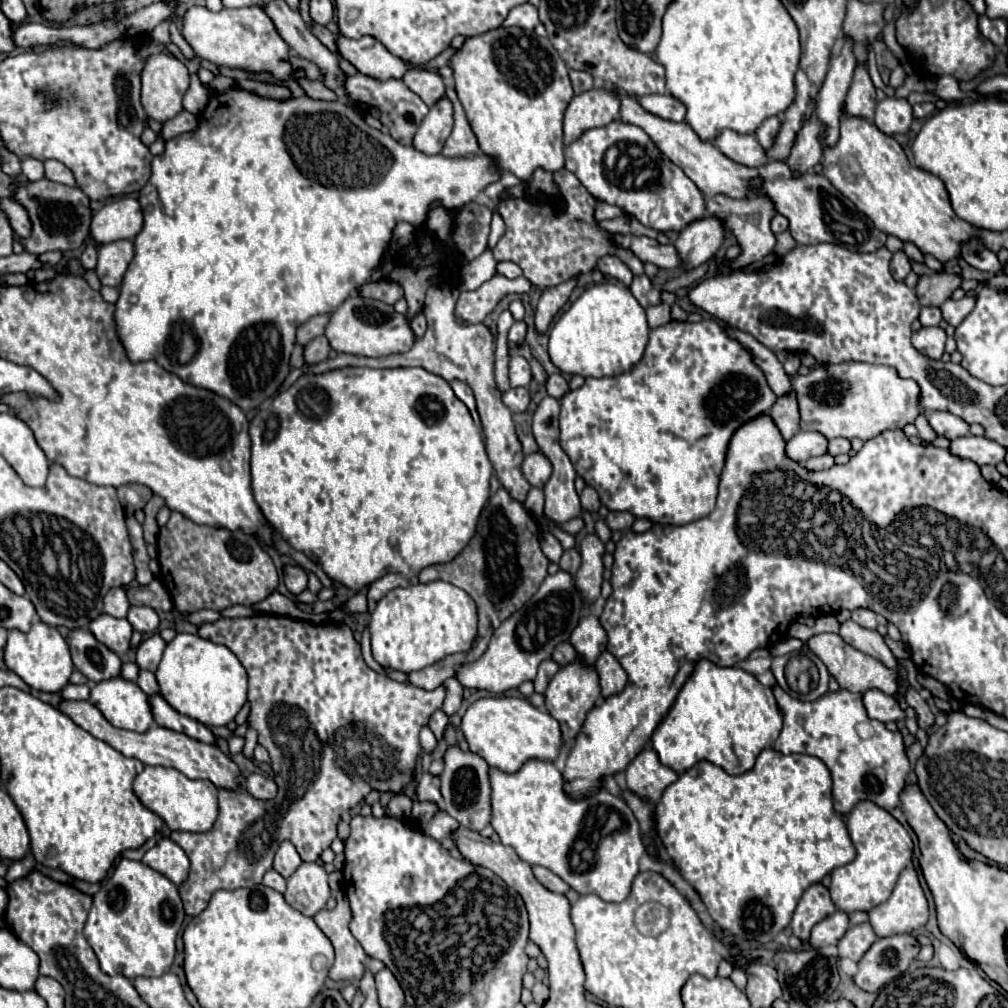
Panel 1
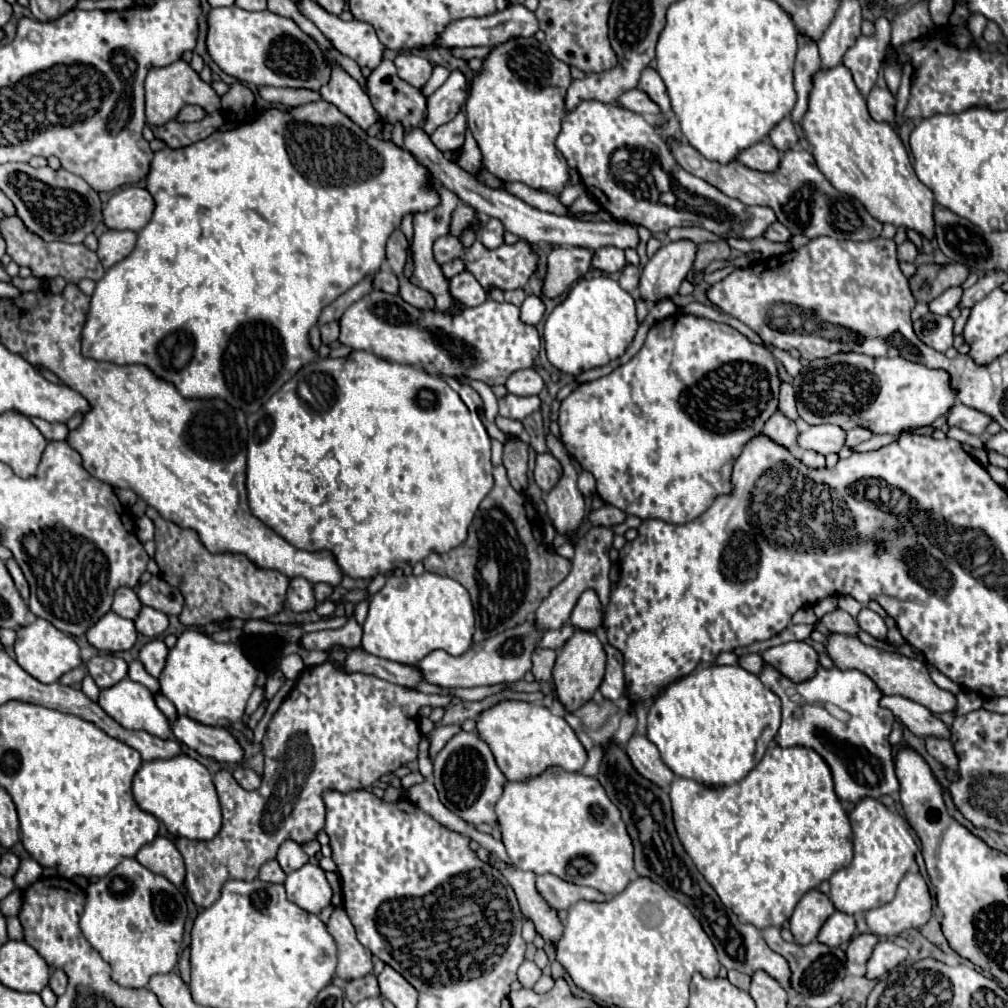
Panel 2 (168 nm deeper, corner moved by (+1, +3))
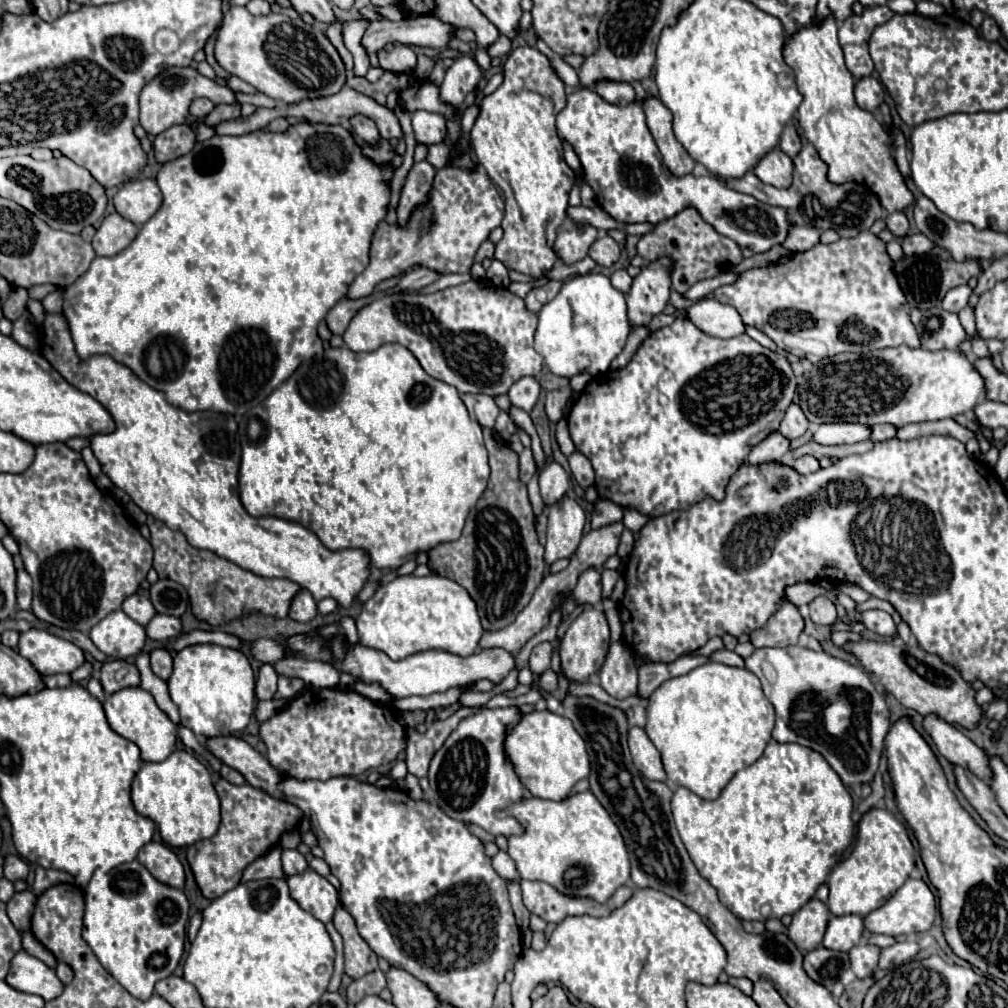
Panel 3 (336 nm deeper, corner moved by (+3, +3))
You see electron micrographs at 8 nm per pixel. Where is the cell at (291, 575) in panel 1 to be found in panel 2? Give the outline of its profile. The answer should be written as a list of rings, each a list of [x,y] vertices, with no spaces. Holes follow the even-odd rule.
[[[293,578],[289,584],[289,592],[287,592],[287,604],[293,612],[313,610],[317,604],[317,600],[313,596],[313,586],[307,580]]]

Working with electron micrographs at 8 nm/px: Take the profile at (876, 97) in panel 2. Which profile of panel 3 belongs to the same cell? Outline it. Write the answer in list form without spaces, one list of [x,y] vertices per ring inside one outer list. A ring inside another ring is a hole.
[[[867,76],[867,78],[861,78],[857,84],[855,84],[855,100],[857,100],[857,106],[867,110],[867,112],[875,112],[879,108],[879,104],[883,102],[883,96],[885,96],[885,90],[883,86],[879,84],[879,80]]]

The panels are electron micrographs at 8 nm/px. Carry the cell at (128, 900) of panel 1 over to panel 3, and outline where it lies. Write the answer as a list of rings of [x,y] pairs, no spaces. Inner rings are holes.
[[[139,860],[125,862],[111,872],[95,872],[85,886],[85,916],[83,916],[83,940],[91,946],[103,968],[135,998],[147,1000],[153,994],[157,980],[173,974],[185,948],[185,926],[189,922],[189,902],[185,894],[155,880]],[[161,954],[165,964],[161,968],[151,966],[151,958]]]

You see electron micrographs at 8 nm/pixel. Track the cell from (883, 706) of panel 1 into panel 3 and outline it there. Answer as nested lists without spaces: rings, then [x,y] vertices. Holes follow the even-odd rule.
[[[935,714],[923,716],[923,728],[935,742],[937,750],[953,764],[959,764],[963,768],[969,768],[975,776],[989,780],[991,768],[987,764],[987,756],[983,750],[969,740],[961,730],[957,730],[953,724],[941,720]]]

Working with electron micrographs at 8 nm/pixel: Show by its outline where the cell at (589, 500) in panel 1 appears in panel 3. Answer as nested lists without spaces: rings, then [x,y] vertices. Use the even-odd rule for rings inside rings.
[[[577,450],[569,456],[569,468],[571,468],[573,478],[577,480],[577,484],[579,484],[583,490],[587,490],[587,488],[593,486],[593,476],[595,476],[593,466],[591,466],[591,462],[589,462],[583,454],[579,454]]]

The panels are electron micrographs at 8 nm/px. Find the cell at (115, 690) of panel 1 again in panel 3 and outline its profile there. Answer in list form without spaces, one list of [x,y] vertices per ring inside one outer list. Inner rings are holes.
[[[123,688],[123,692],[115,692],[115,696],[107,696],[103,702],[109,726],[123,738],[131,740],[139,746],[141,758],[145,762],[159,762],[165,760],[173,750],[177,742],[177,730],[175,724],[169,720],[169,716],[159,710],[153,696],[143,688]]]

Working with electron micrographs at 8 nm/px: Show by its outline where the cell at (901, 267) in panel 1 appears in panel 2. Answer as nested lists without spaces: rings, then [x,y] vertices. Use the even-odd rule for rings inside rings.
[[[905,240],[903,244],[897,246],[897,258],[899,260],[905,260],[905,262],[913,262],[917,258],[919,250],[915,248],[915,244],[911,240]]]

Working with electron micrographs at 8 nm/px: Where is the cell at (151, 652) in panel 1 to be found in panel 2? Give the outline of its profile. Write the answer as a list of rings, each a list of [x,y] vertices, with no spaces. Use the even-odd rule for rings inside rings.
[[[151,640],[151,642],[147,642],[147,644],[141,648],[139,660],[143,662],[145,670],[147,670],[151,676],[159,678],[161,670],[165,668],[167,652],[169,652],[169,648],[165,646],[163,640]]]

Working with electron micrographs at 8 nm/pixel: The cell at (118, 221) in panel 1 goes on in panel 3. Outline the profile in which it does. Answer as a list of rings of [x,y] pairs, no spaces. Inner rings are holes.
[[[131,180],[113,198],[113,206],[125,220],[143,226],[161,206],[161,190],[155,180]]]

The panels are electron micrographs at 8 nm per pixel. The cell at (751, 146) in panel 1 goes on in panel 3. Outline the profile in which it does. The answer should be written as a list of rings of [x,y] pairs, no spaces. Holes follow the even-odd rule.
[[[773,148],[759,160],[759,164],[755,164],[753,172],[765,184],[771,184],[775,188],[789,188],[791,174],[793,174],[793,162],[779,148]]]

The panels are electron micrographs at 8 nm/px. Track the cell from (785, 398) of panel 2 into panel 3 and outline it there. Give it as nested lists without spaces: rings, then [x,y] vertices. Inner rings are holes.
[[[795,402],[789,404],[789,406],[787,406],[787,412],[785,412],[785,416],[783,416],[783,422],[781,422],[781,426],[779,426],[779,432],[781,432],[785,438],[793,440],[793,438],[801,436],[807,428],[809,428],[809,420],[805,418],[803,410],[801,410]]]

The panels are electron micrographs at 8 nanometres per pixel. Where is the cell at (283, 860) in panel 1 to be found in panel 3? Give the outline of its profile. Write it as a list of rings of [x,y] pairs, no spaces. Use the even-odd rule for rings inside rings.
[[[283,850],[281,862],[283,862],[283,872],[287,876],[307,870],[307,860],[305,860],[305,856],[299,850]]]

